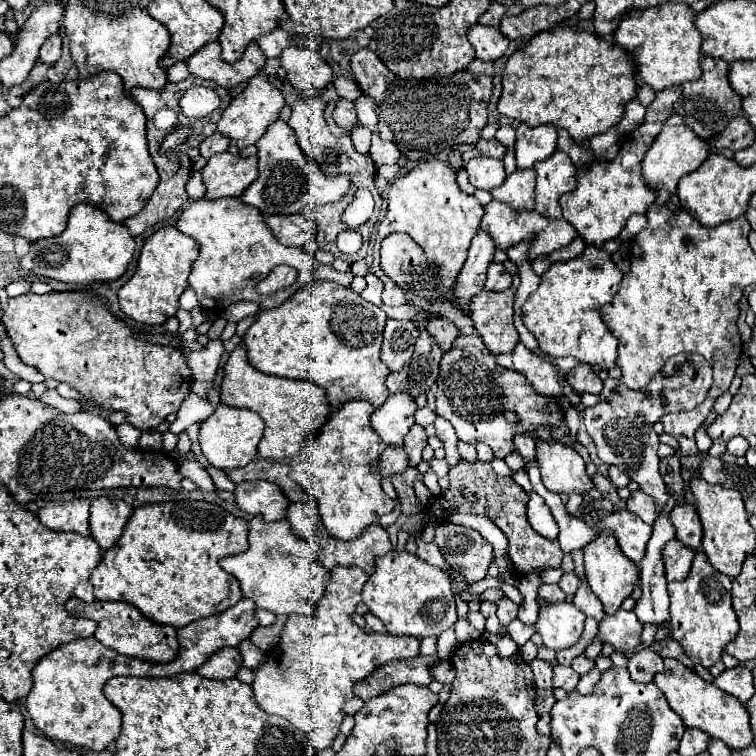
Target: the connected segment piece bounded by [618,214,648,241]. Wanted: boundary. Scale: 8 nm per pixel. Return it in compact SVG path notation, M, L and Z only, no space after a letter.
M635 214L632 215L623 230L619 234L619 238L622 241L631 240L647 226L647 217L645 214Z

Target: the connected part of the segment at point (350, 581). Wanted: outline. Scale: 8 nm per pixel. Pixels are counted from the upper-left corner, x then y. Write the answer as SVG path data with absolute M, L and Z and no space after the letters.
M336 566L330 572L330 584L320 598L316 616L290 614L278 646L268 652L264 664L254 668L252 690L258 706L302 728L312 736L312 748L316 752L332 746L344 718L342 708L356 696L354 686L358 682L384 662L420 654L418 638L392 636L388 632L366 634L352 622L366 580L368 576L358 566Z

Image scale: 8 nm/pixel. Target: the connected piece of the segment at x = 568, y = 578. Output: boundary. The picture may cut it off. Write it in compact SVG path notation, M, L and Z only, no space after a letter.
M572 572L572 574L564 574L564 576L560 578L560 582L558 582L558 586L564 590L566 596L572 596L572 594L576 592L578 584L580 584L580 580L578 580L578 576L576 576L574 572Z

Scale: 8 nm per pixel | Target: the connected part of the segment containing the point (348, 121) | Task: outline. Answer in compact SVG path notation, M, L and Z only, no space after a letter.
M340 98L336 102L336 108L332 112L332 118L334 122L340 126L340 128L346 128L350 130L354 124L358 124L356 120L356 110L354 110L354 102L352 100L346 100L346 98Z

